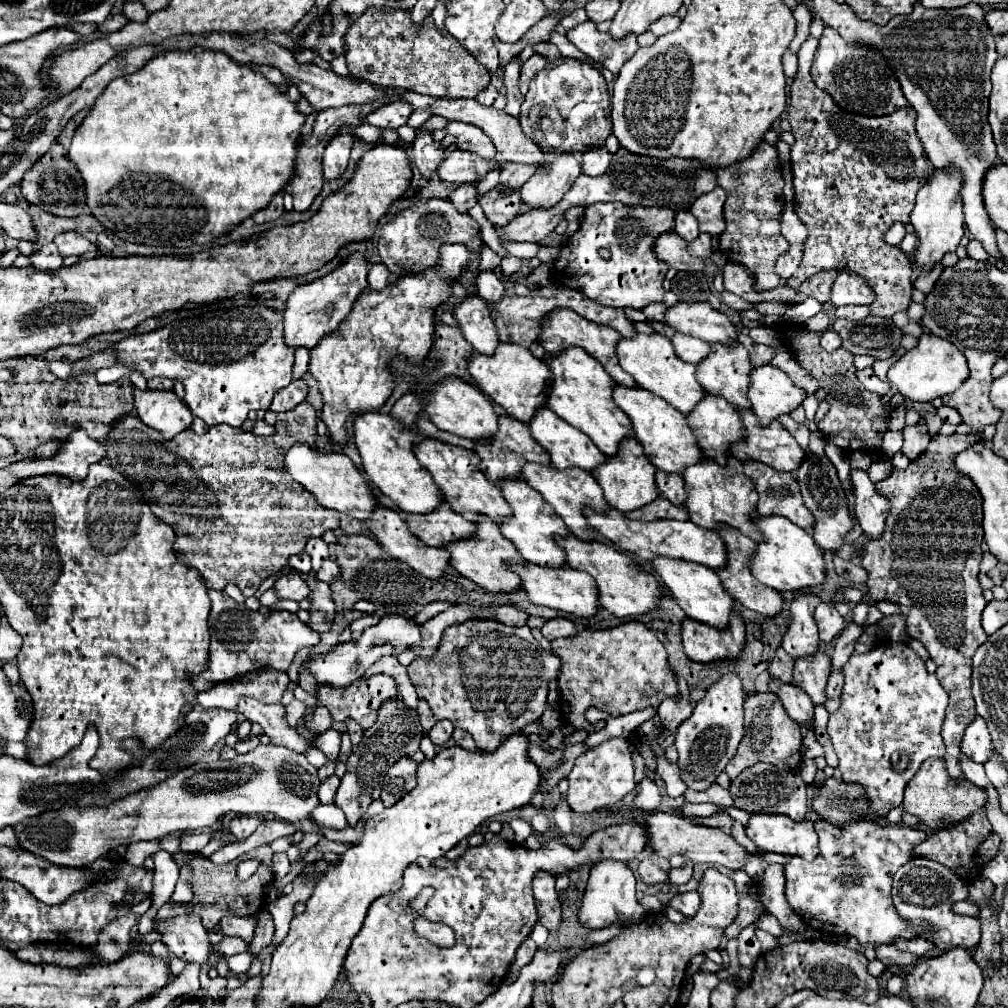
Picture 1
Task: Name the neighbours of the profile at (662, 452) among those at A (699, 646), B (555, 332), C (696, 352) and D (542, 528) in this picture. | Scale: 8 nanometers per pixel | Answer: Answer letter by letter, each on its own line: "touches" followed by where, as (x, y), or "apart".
A: apart
B: touches (625, 386)
C: apart
D: apart

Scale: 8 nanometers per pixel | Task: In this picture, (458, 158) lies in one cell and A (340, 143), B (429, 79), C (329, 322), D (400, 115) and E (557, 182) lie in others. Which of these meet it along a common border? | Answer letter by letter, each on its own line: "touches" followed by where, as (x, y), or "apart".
A: apart
B: apart
C: apart
D: apart
E: apart

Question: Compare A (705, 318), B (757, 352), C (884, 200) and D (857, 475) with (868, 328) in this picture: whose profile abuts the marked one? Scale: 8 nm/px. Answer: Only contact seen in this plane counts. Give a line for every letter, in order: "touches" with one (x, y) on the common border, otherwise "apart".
A: apart
B: apart
C: touches (879, 316)
D: apart

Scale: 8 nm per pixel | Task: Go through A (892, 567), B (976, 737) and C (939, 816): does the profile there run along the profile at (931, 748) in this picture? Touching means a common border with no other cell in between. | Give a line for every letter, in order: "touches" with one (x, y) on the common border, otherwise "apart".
A: touches (944, 713)
B: apart
C: touches (915, 774)

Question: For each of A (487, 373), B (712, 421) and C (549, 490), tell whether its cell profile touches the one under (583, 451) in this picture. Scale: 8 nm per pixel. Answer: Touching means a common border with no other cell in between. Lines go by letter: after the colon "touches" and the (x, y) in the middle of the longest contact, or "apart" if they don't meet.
A: touches (534, 413)
B: apart
C: touches (570, 466)

